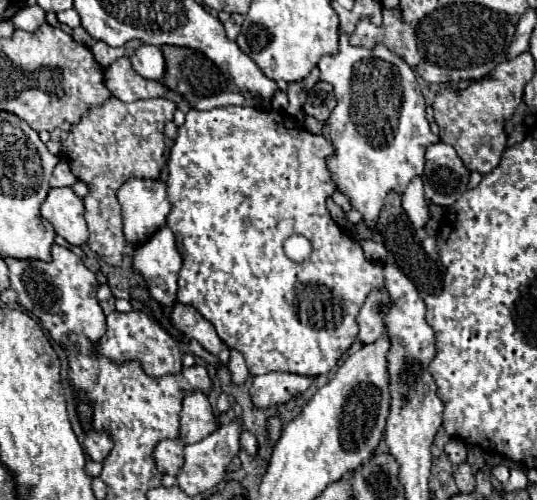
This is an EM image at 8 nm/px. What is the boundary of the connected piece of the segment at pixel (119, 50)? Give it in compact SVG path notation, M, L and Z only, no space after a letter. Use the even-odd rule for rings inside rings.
M96 41L94 43L94 47L92 47L92 53L94 53L94 57L96 57L96 61L102 65L102 67L106 67L106 65L110 65L110 63L114 63L118 57L128 57L128 55L132 55L132 51L126 51L124 47L108 47L106 43L102 43L102 41Z

